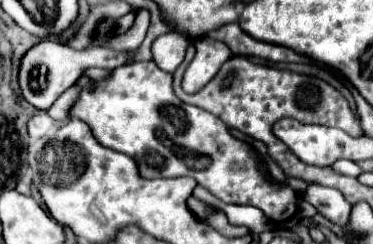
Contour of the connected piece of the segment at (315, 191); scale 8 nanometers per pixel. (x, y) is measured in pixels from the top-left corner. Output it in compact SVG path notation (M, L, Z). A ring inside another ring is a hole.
M309 185L307 187L307 195L305 199L317 207L317 211L329 219L331 223L339 225L339 227L347 227L349 225L349 215L351 215L351 205L345 201L345 197L341 195L341 191L325 187L325 185Z

